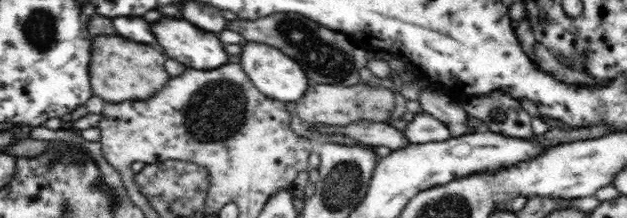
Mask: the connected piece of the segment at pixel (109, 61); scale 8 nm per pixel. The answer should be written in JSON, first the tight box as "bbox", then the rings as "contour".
{"bbox":[92,37,166,101],"contour":[[[96,37],[96,53],[92,53],[92,91],[106,101],[144,101],[156,95],[166,83],[166,57],[152,45],[134,43],[122,37]]]}

